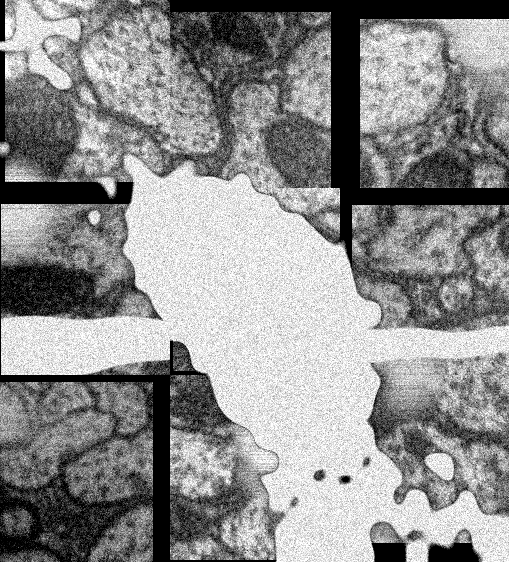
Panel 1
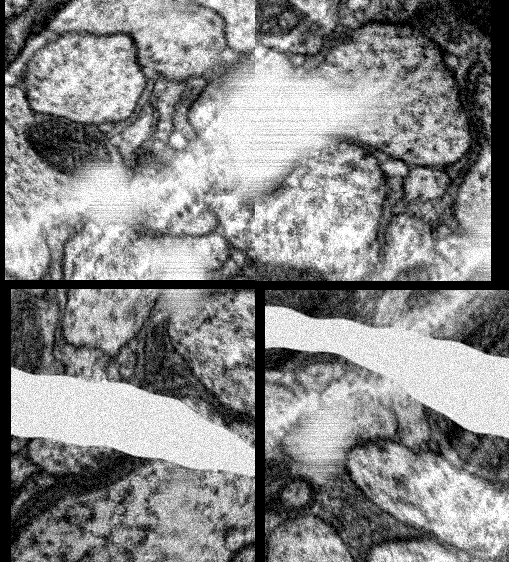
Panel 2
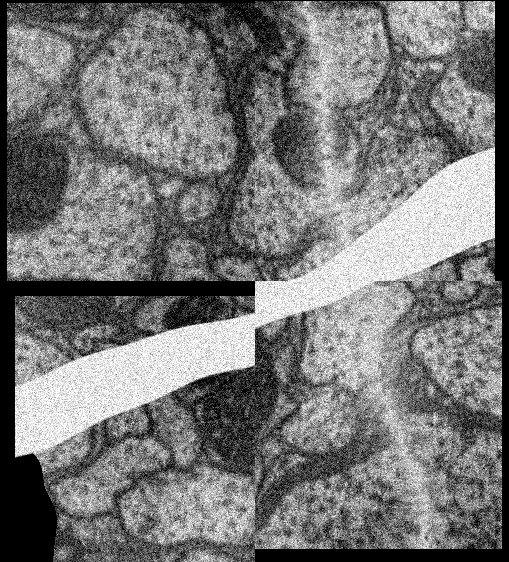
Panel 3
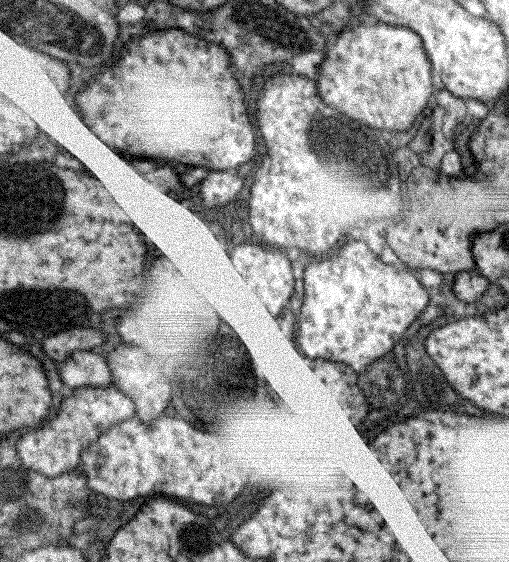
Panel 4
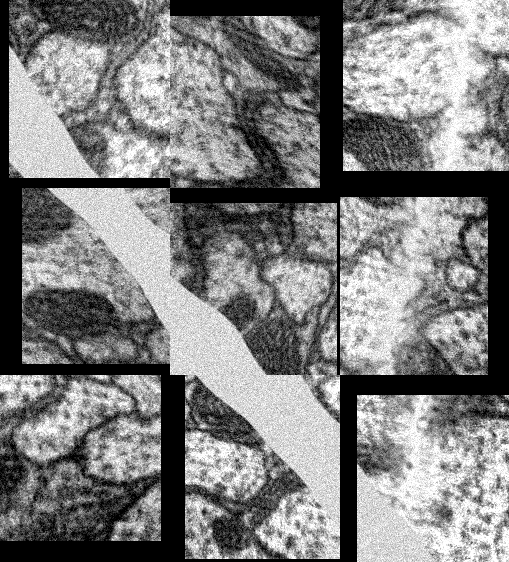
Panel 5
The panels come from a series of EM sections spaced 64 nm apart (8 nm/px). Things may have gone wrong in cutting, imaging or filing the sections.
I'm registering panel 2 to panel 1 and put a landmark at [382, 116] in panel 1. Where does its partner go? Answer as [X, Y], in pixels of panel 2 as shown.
[93, 110]

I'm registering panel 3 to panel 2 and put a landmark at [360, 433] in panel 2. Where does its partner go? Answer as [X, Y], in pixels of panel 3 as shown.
[127, 473]

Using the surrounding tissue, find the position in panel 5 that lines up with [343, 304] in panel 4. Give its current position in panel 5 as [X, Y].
[350, 303]

